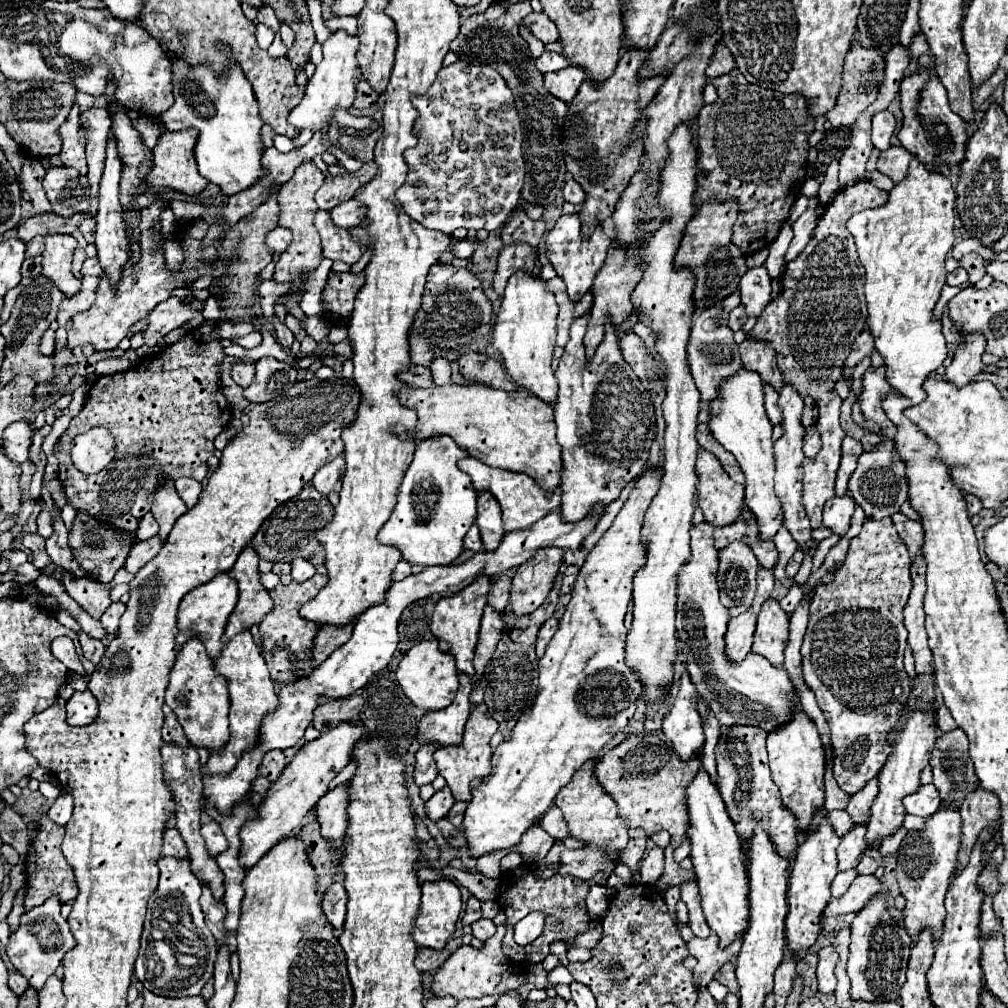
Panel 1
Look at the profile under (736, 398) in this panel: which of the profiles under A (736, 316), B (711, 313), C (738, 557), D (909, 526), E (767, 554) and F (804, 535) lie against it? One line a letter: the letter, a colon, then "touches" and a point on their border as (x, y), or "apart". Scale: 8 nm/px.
A: apart
B: touches (716, 391)
C: apart
D: apart
E: touches (757, 523)
F: touches (774, 484)

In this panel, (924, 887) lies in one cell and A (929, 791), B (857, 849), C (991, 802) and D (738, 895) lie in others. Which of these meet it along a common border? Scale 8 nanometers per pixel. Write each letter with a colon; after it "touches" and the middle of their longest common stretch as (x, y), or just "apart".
A: touches (934, 811)
B: apart
C: touches (961, 837)
D: apart

